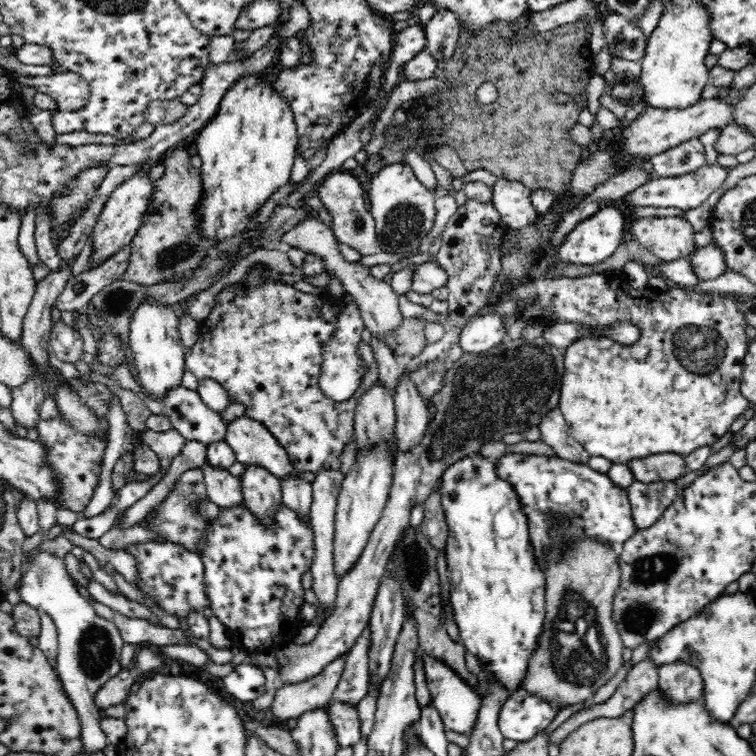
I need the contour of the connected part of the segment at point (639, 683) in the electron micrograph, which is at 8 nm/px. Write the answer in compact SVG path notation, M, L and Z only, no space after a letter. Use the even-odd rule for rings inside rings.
M646 658L632 667L624 681L616 688L616 692L600 704L585 703L584 708L565 720L550 734L550 744L561 743L573 730L590 720L606 717L617 718L636 706L645 695L652 693L659 681L658 667L654 661Z

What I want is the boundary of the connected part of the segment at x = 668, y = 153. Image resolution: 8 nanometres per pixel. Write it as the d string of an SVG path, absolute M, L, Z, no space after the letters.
M699 139L686 140L650 159L658 177L676 177L706 165L706 151Z

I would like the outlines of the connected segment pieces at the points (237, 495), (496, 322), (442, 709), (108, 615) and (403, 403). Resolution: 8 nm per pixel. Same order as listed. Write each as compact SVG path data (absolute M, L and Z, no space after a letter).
M206 463L200 468L204 478L209 500L220 508L236 508L243 500L240 478L226 470L214 468Z
M490 309L472 317L460 333L460 346L464 353L481 353L502 343L507 330L502 323L502 316Z
M420 651L424 660L424 671L426 672L426 682L430 690L432 702L443 720L445 729L454 730L456 734L469 734L478 720L478 714L481 708L481 699L478 693L470 687L458 673L454 673L452 669L448 669L442 661L432 659Z
M94 600L94 611L100 619L108 619L118 628L127 648L136 644L153 647L191 646L195 638L187 636L182 629L170 629L150 624L145 619L129 618L119 611Z
M405 370L394 391L396 394L392 397L395 402L395 438L398 450L406 452L412 450L426 435L430 413L426 400L420 396Z

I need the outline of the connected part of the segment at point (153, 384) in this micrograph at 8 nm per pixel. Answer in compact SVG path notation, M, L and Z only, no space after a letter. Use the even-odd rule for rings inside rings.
M142 301L130 318L128 350L138 370L139 384L147 394L154 394L158 400L166 396L166 392L182 384L185 346L179 337L178 318L176 306L157 304L156 301Z

